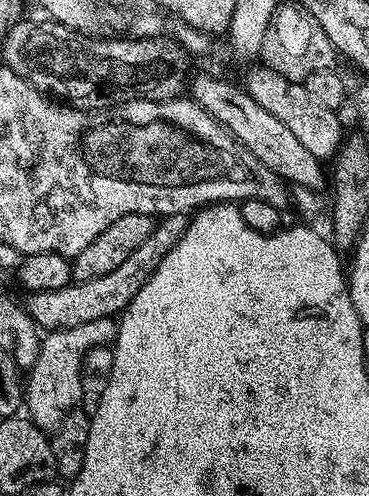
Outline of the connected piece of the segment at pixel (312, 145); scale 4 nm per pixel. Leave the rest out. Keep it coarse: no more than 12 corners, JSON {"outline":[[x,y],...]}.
{"outline":[[268,67],[244,88],[322,159],[343,144],[338,114]]}

